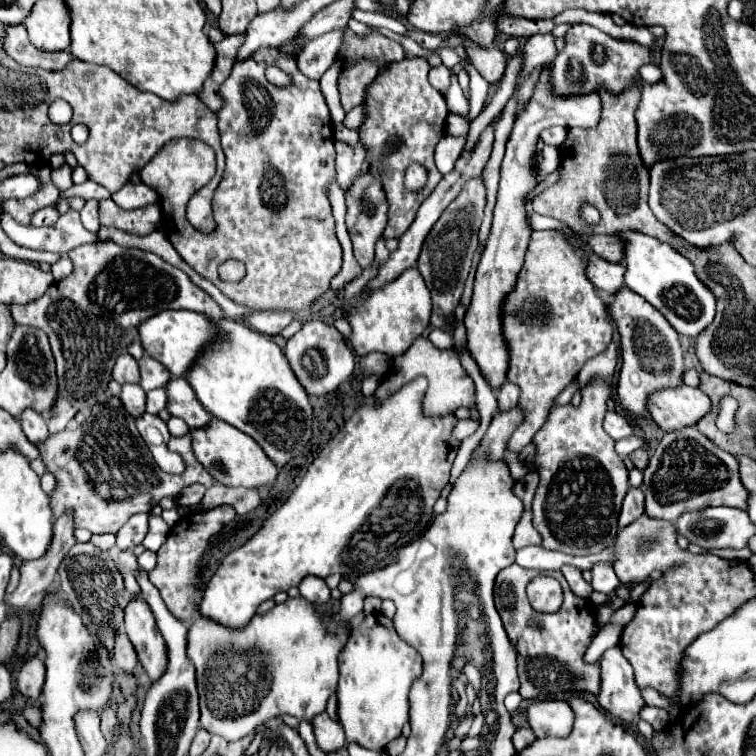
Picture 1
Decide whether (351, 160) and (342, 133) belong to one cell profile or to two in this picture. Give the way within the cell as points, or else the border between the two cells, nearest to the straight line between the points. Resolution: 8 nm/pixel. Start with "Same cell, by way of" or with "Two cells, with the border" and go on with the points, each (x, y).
Two cells, with the border (336, 141), (346, 143), (351, 147), (356, 146), (356, 144), (359, 144), (360, 142)

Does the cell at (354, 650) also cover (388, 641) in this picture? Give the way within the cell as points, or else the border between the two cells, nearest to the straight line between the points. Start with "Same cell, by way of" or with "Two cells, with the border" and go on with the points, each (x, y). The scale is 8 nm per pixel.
Same cell, by way of (367, 655), (376, 643)

